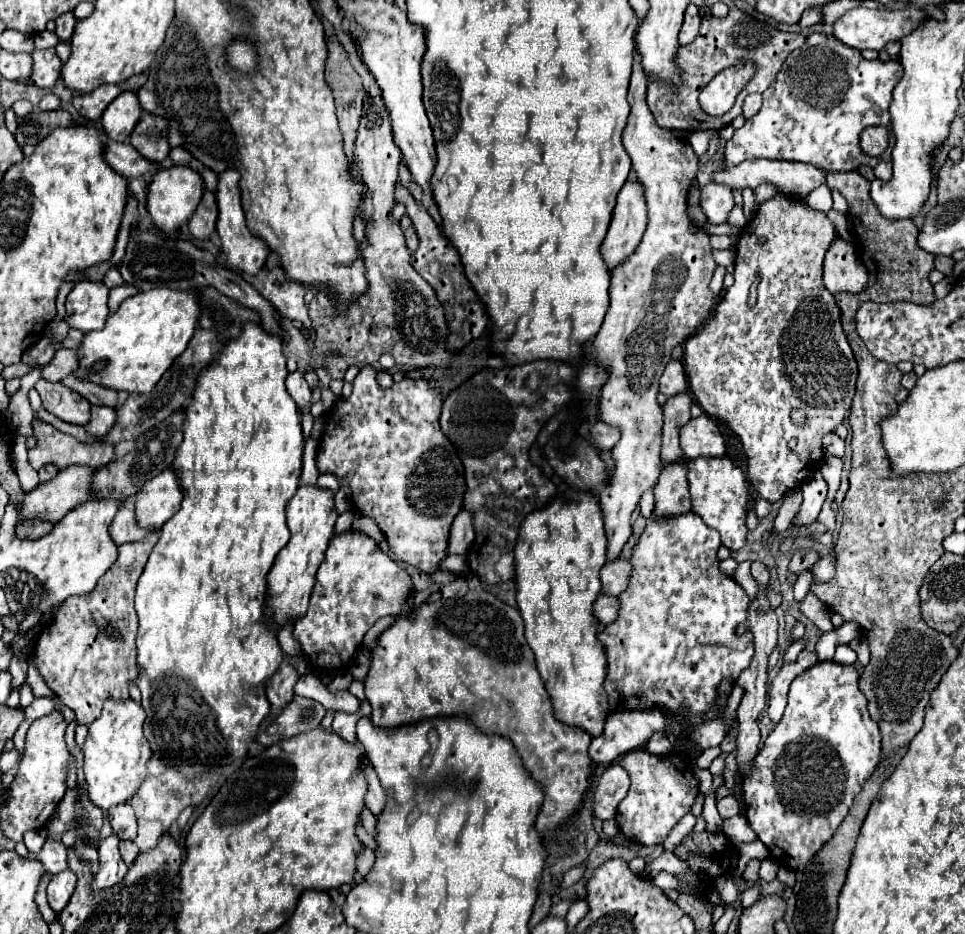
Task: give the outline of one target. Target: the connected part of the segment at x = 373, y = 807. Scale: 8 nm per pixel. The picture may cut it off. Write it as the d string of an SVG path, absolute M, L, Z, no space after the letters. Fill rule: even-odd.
M365 763L365 769L367 769L367 781L369 781L369 791L367 791L367 809L375 815L375 817L381 817L387 803L389 803L389 795L387 791L383 789L377 773L373 771L373 767L369 767Z

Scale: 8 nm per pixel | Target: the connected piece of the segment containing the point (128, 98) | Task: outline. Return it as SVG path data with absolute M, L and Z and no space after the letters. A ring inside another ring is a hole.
M133 91L119 93L109 103L109 107L105 109L105 113L101 117L107 137L113 141L125 141L129 137L131 129L135 127L135 123L139 121L141 113L143 113L143 109L139 107L137 93L133 93Z

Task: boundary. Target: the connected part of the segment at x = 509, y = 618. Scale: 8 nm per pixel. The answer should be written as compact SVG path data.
M471 577L469 585L471 587L465 599L441 599L431 605L421 605L411 615L399 617L393 627L381 633L377 649L373 651L371 669L364 680L365 695L373 707L371 721L379 729L397 729L401 725L413 725L423 719L469 713L465 717L481 733L509 739L529 777L545 791L545 799L535 821L537 833L545 837L559 829L583 801L593 765L587 753L591 735L587 735L581 727L563 725L555 717L545 681L541 679L535 665L535 655L527 645L519 609L485 591L477 577Z

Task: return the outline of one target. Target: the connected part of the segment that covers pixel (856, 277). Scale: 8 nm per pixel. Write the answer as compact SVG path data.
M839 235L833 239L831 249L825 255L823 283L833 295L841 291L859 293L867 283L867 269L857 257L857 249Z

